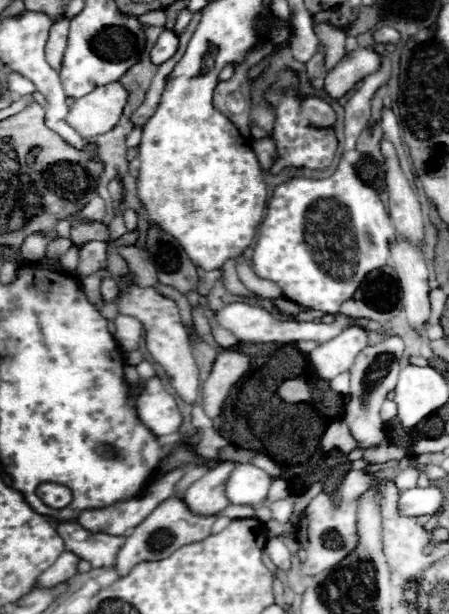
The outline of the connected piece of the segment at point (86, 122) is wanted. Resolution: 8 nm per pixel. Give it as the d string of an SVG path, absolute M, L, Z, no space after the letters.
M122 83L102 85L92 93L74 99L66 121L82 137L98 137L118 125L126 101L128 91L122 87Z

